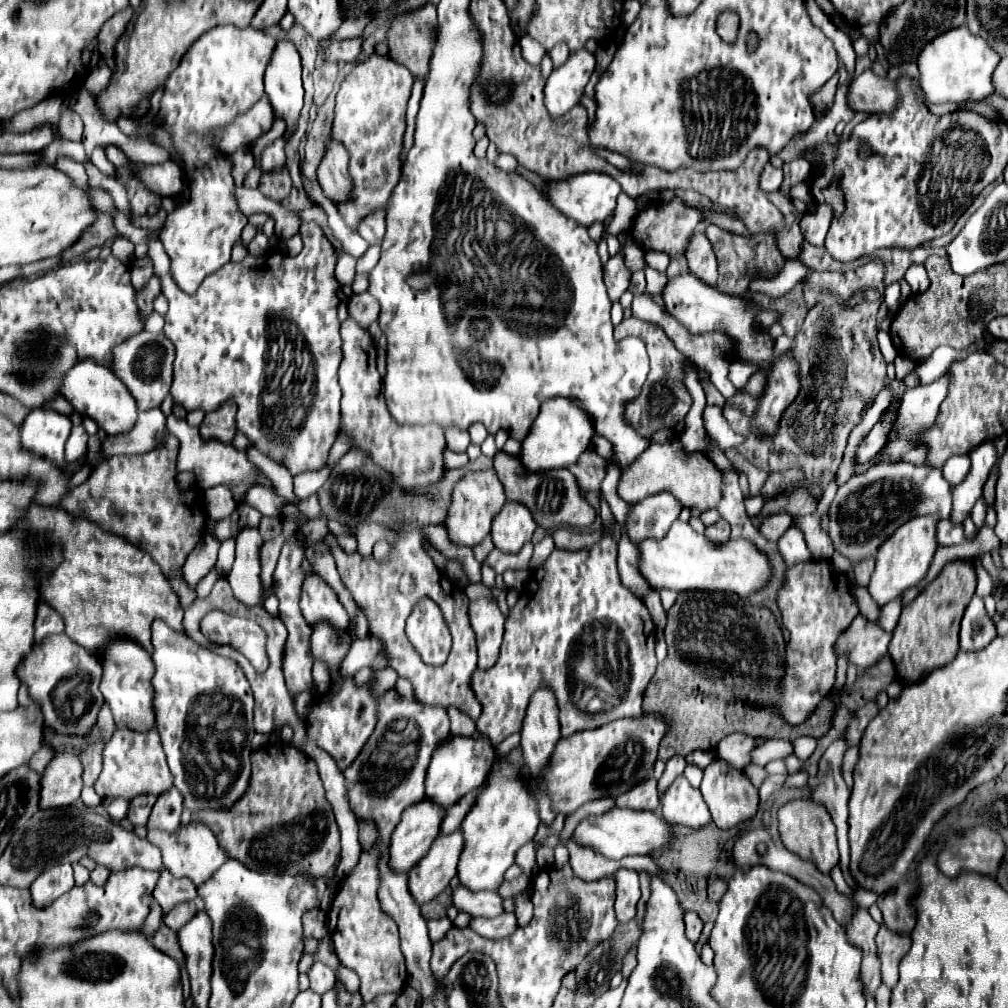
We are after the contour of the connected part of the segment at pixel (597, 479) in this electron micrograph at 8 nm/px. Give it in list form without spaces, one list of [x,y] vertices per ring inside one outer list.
[[[595,453],[583,455],[575,465],[569,467],[569,471],[577,477],[577,483],[581,491],[599,491],[605,471],[607,471],[607,459]]]

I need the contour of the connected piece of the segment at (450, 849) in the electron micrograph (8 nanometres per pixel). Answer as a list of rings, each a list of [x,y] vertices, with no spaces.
[[[459,831],[437,837],[429,853],[407,873],[409,891],[417,905],[425,905],[449,885],[457,873],[457,859],[461,855],[461,849],[463,839]]]

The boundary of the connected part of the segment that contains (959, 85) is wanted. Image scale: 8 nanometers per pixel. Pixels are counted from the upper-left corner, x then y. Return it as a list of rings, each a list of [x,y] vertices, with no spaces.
[[[967,27],[951,29],[941,37],[935,37],[921,49],[917,57],[919,67],[919,85],[931,103],[959,103],[969,99],[983,99],[993,93],[991,73],[999,63],[999,55]]]

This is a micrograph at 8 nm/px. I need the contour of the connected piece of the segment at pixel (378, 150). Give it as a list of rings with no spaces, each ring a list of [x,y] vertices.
[[[373,53],[357,63],[337,91],[331,137],[341,141],[349,151],[349,175],[353,181],[349,199],[337,203],[337,211],[353,231],[359,229],[369,213],[387,203],[401,177],[401,151],[407,129],[405,111],[411,87],[413,75],[407,67],[395,63],[391,57]]]

